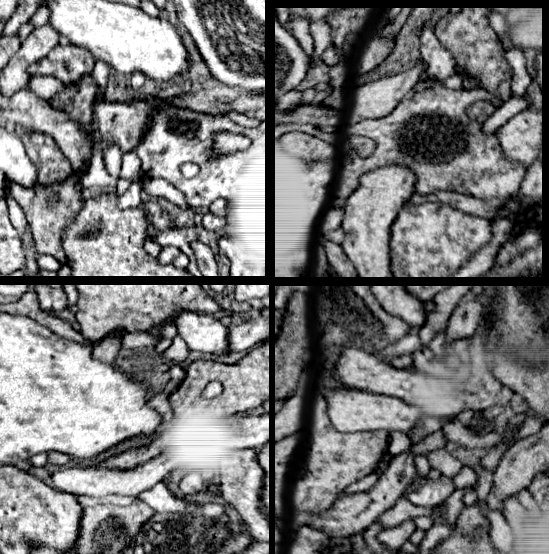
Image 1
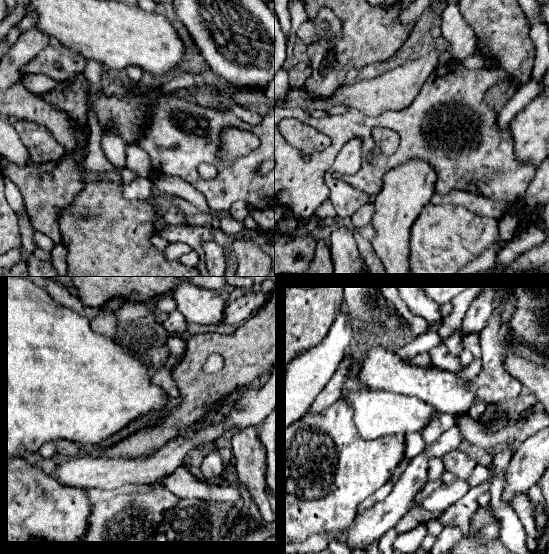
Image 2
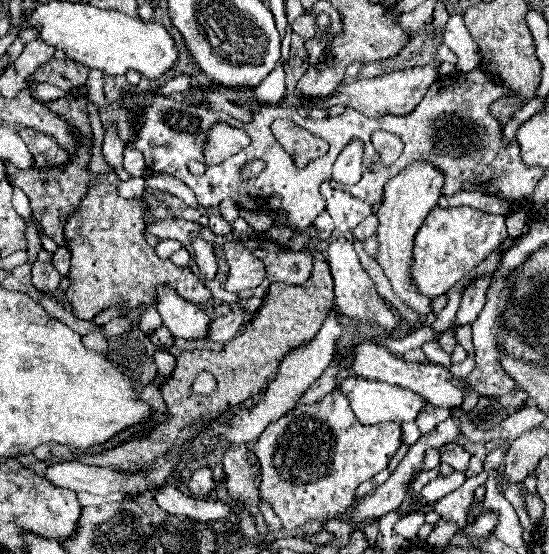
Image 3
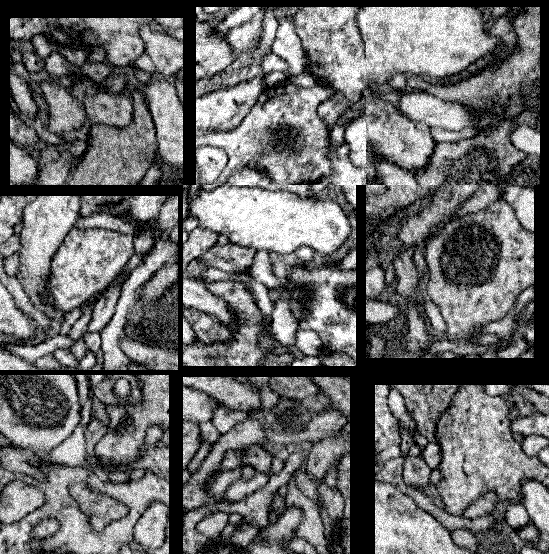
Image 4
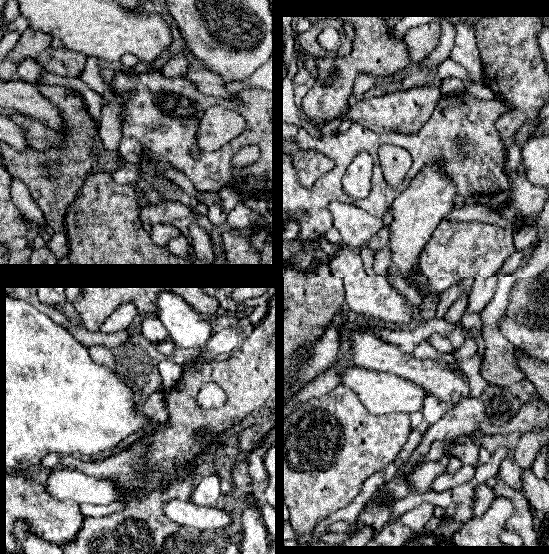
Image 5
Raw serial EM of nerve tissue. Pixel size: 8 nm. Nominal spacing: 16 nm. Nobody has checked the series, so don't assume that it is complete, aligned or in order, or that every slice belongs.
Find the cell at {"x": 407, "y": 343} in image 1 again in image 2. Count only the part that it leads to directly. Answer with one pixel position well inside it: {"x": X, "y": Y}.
{"x": 425, "y": 344}

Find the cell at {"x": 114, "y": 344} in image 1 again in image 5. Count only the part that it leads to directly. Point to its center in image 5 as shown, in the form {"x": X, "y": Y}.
{"x": 103, "y": 356}

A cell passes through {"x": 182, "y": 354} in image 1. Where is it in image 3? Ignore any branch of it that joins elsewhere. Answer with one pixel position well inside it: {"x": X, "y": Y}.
{"x": 164, "y": 340}

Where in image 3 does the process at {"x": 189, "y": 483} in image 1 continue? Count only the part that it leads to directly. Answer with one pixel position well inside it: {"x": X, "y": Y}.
{"x": 202, "y": 484}

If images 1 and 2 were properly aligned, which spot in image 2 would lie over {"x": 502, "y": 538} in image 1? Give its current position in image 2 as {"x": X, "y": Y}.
{"x": 514, "y": 536}

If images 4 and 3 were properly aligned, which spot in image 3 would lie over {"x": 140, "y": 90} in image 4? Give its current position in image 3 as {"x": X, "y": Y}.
{"x": 320, "y": 247}

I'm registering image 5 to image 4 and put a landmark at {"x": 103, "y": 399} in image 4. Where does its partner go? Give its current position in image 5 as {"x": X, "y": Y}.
{"x": 311, "y": 50}

